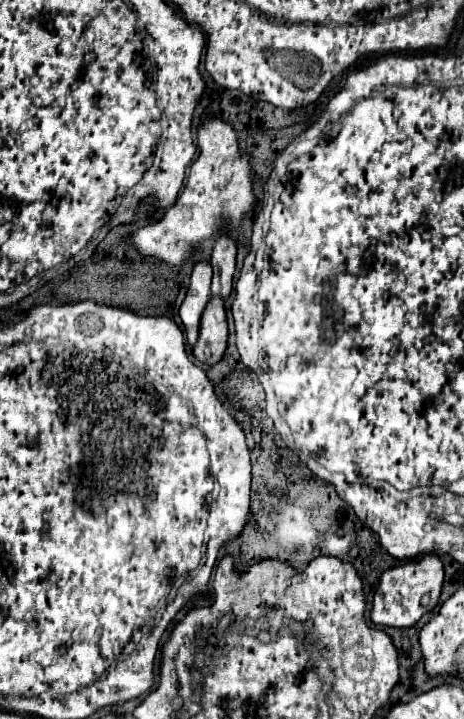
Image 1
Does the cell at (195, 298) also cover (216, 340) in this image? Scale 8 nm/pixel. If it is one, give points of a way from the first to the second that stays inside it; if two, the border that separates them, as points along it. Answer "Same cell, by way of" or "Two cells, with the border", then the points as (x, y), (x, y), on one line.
Two cells, with the border (192, 347), (194, 347), (194, 344), (198, 341), (202, 312), (205, 312), (206, 304), (208, 303), (208, 300), (210, 300), (211, 297)

